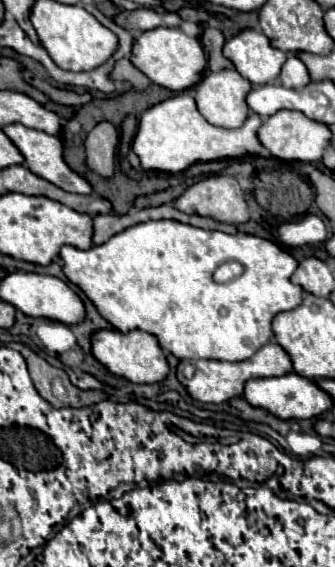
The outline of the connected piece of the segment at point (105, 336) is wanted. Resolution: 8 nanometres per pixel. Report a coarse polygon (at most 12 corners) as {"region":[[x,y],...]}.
{"region":[[103,329],[91,351],[113,375],[159,383],[169,375],[159,341],[145,331]]}

